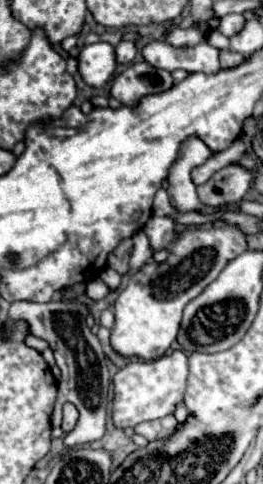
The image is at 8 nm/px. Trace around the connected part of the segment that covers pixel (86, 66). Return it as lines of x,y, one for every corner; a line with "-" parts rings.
99,41
85,45
79,53
79,73
89,87
103,87
115,73
115,47

